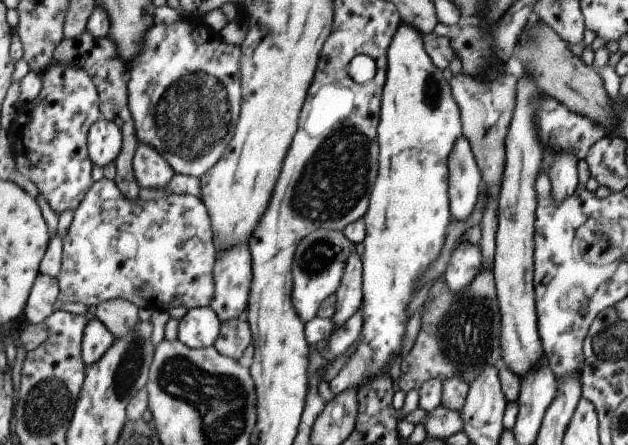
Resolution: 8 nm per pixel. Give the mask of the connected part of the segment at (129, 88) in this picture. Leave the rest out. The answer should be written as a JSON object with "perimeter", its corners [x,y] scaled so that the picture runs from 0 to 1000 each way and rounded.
{"perimeter":[[[299,38],[299,43],[269,56],[244,54],[229,74],[229,83],[226,85],[226,112],[202,142],[205,151],[202,151],[202,157],[199,160],[201,225],[220,321],[240,328],[250,344],[255,344],[279,391],[317,400],[346,362],[346,357],[350,355],[361,319],[368,312],[369,290],[379,265],[384,231],[381,133],[382,115],[377,103],[358,99],[352,90],[349,72],[344,72],[336,61],[330,58],[317,38]]]}

